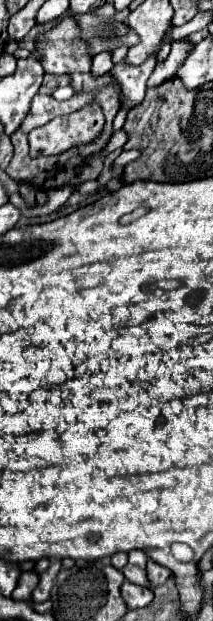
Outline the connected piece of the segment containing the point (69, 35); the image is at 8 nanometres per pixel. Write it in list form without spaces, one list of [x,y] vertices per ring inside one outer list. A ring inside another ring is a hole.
[[[69,17],[47,33],[47,41],[41,45],[45,71],[53,75],[71,75],[71,83],[77,91],[117,85],[109,73],[103,77],[91,75],[91,57],[87,55],[87,47],[77,41],[77,33],[79,27]]]

